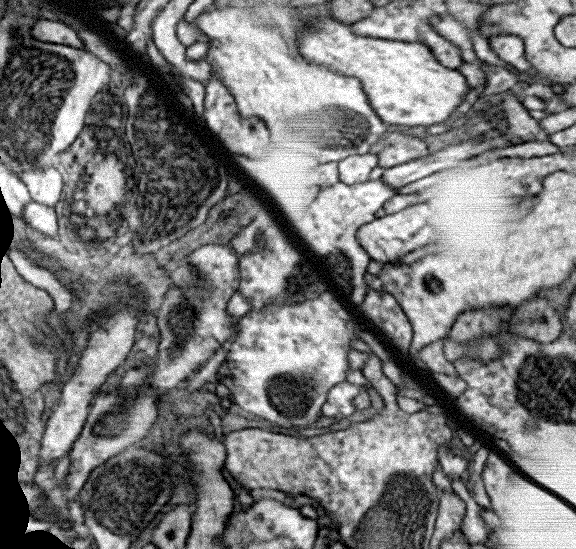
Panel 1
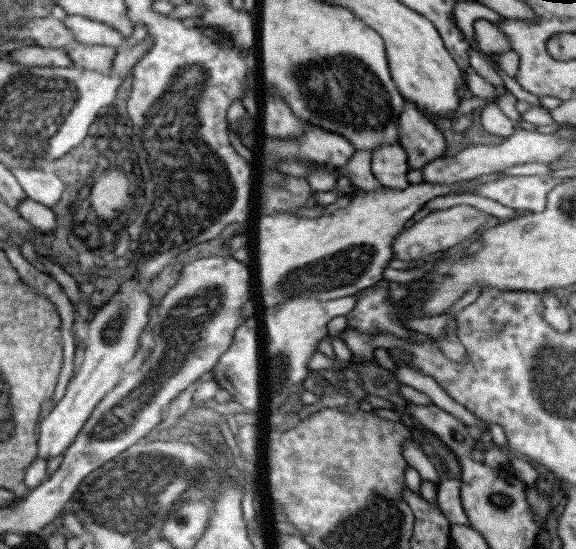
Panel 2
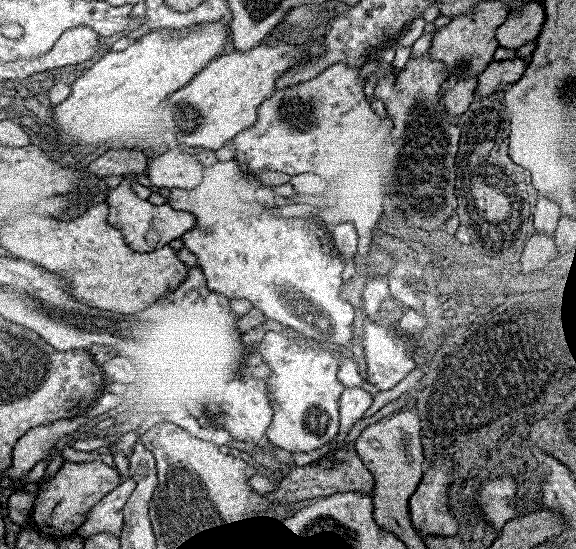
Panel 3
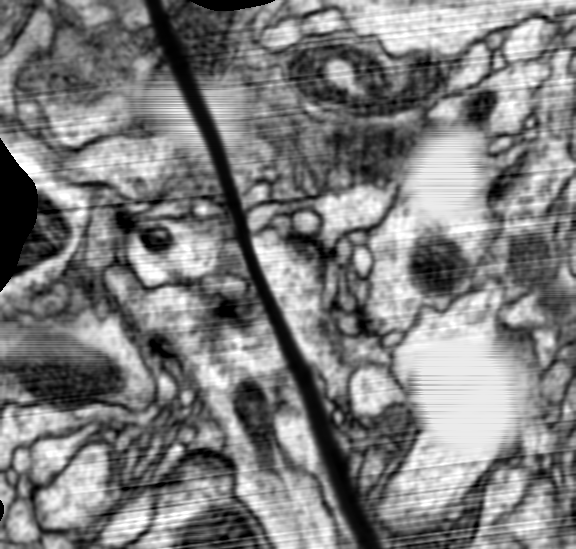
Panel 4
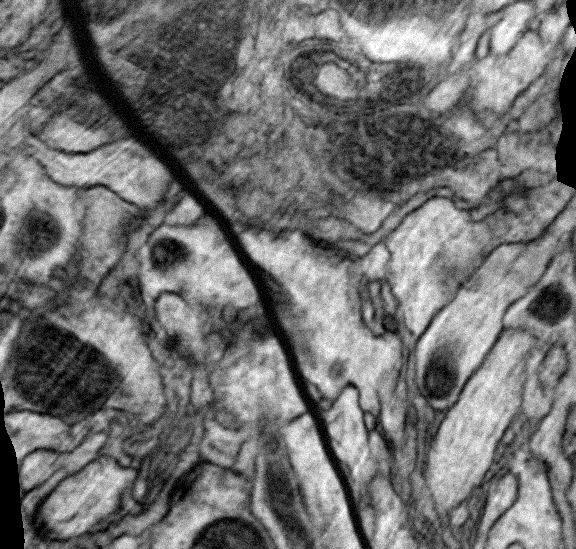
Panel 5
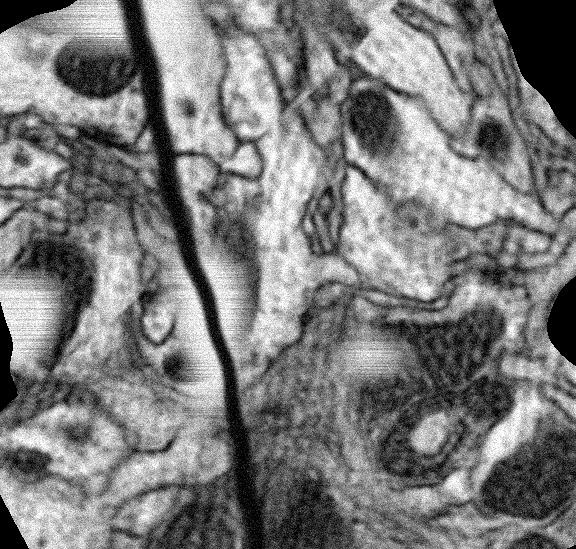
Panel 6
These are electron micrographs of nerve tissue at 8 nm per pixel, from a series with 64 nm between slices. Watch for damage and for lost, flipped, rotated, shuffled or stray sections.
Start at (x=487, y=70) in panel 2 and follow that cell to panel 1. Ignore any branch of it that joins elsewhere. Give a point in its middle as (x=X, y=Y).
(x=449, y=28)

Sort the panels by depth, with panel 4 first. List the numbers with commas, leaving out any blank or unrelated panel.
4, 3, 5, 6, 1, 2

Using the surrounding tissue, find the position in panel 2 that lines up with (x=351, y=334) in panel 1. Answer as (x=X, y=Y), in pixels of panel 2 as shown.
(x=311, y=335)

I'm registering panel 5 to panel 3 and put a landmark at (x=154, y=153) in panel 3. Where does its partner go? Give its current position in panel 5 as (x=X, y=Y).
(x=409, y=421)

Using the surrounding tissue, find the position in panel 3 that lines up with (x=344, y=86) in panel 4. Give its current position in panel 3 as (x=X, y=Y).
(x=481, y=201)

